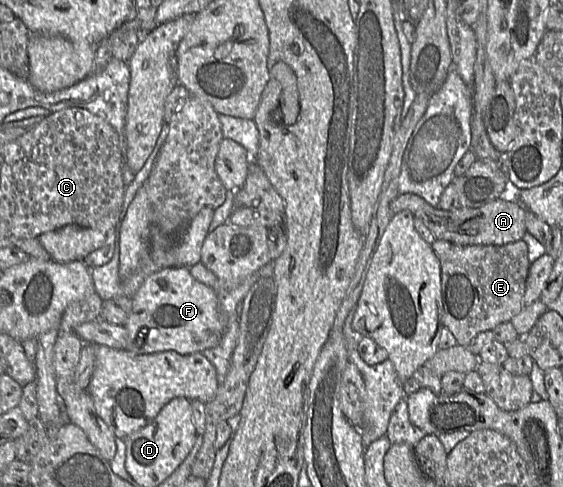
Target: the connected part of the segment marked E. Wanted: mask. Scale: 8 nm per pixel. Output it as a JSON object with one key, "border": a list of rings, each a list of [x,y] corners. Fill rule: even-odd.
{"border":[[[520,239],[505,245],[457,245],[435,240],[431,245],[441,269],[443,323],[456,338],[457,345],[467,347],[479,333],[492,330],[503,322],[511,321],[523,308],[526,279],[531,263],[527,244]]]}

